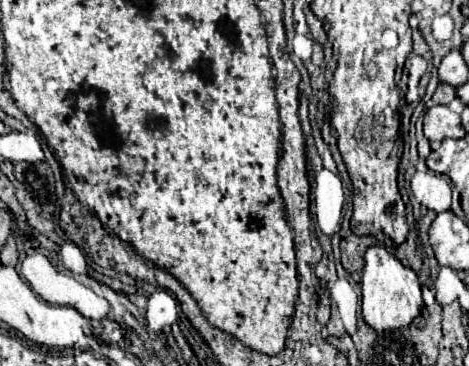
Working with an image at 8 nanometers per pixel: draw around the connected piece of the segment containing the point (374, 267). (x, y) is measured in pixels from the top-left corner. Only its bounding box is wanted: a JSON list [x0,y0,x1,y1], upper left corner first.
[362,246,422,332]

